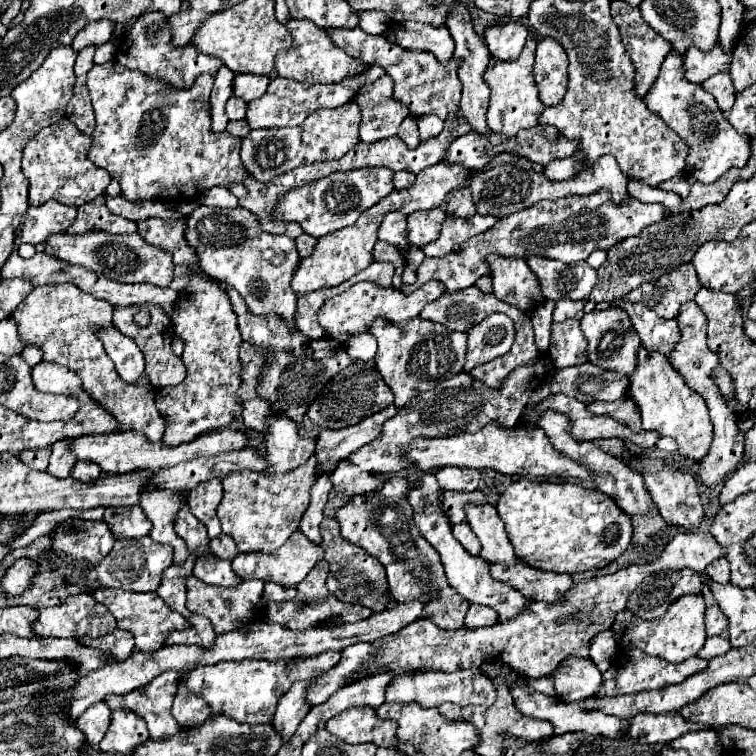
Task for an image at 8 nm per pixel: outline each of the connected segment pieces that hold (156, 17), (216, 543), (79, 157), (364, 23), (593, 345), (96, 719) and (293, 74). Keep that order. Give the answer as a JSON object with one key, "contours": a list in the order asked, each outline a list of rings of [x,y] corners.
{"contours":[[[[152,10],[138,16],[126,40],[118,46],[116,60],[130,70],[140,70],[152,78],[166,80],[174,88],[190,88],[190,84],[194,84],[194,80],[200,74],[216,74],[222,66],[222,62],[216,56],[202,56],[190,42],[184,46],[174,46],[168,16]]],[[[220,534],[216,536],[214,540],[210,540],[210,546],[208,546],[218,558],[224,558],[224,560],[232,560],[236,554],[238,554],[238,548],[234,544],[234,538],[232,536],[226,536],[226,534]]],[[[62,118],[50,128],[38,132],[38,136],[26,144],[26,152],[22,156],[22,170],[30,182],[30,206],[40,206],[48,200],[82,206],[104,194],[112,178],[106,170],[88,160],[88,148],[90,136],[78,132],[78,128],[68,118]]],[[[362,12],[360,14],[360,28],[368,34],[382,34],[388,28],[388,16],[384,12]]],[[[610,306],[608,310],[602,310],[602,312],[594,310],[590,314],[584,314],[580,324],[588,340],[588,360],[600,368],[608,368],[614,372],[626,372],[628,376],[632,376],[634,364],[636,364],[636,348],[640,344],[640,338],[634,332],[626,312],[618,306]]],[[[98,702],[90,706],[82,716],[76,720],[76,728],[84,734],[86,742],[90,746],[98,746],[102,736],[106,734],[106,728],[110,724],[110,710],[104,702]]],[[[290,20],[286,28],[294,36],[294,48],[282,50],[276,56],[276,74],[282,78],[312,84],[340,84],[342,78],[364,74],[370,68],[362,60],[354,60],[342,48],[334,46],[334,42],[326,36],[326,32],[322,32],[316,24],[310,24],[308,20]]]]}

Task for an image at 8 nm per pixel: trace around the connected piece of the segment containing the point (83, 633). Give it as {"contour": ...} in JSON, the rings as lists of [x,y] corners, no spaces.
{"contour":[[[78,594],[70,596],[66,604],[54,606],[54,608],[38,608],[38,618],[32,624],[32,632],[44,638],[100,638],[110,634],[116,628],[114,616],[106,612],[106,606],[94,604],[92,606],[92,596]]]}

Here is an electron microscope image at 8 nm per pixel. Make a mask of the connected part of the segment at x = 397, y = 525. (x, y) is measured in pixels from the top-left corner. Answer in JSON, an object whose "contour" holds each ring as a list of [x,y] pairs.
{"contour":[[[394,476],[384,482],[382,492],[374,496],[356,496],[350,500],[350,506],[340,508],[336,516],[342,536],[352,544],[362,546],[368,554],[376,556],[384,564],[390,592],[396,602],[420,600],[424,604],[420,618],[428,618],[444,630],[460,630],[464,626],[470,602],[450,588],[438,552],[418,532],[412,508],[406,504],[406,488],[406,478]]]}

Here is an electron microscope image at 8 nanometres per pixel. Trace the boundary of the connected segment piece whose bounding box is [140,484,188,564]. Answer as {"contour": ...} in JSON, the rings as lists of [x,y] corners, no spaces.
{"contour":[[[148,484],[146,492],[140,498],[140,506],[146,512],[148,520],[154,524],[150,530],[150,538],[168,544],[174,548],[174,562],[178,564],[188,556],[186,542],[174,532],[174,516],[182,504],[182,496],[170,490],[158,490],[156,486]]]}

